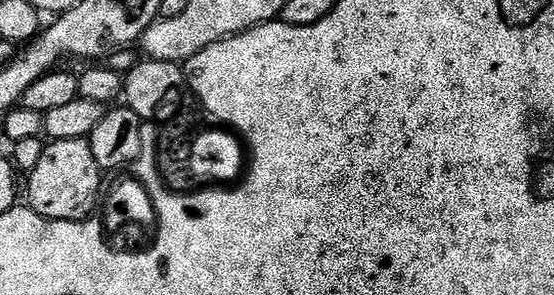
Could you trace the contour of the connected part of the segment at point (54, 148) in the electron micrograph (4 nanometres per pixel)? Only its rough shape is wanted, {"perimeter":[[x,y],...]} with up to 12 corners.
{"perimeter":[[86,137],[44,144],[25,201],[50,221],[86,221],[103,177]]}

